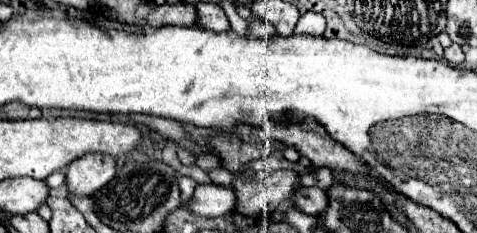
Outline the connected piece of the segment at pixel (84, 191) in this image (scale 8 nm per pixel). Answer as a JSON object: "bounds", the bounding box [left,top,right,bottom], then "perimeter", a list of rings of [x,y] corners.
{"bounds":[67,155,115,197],"perimeter":[[[85,155],[73,161],[67,169],[67,191],[81,197],[93,197],[115,175],[113,157]]]}

